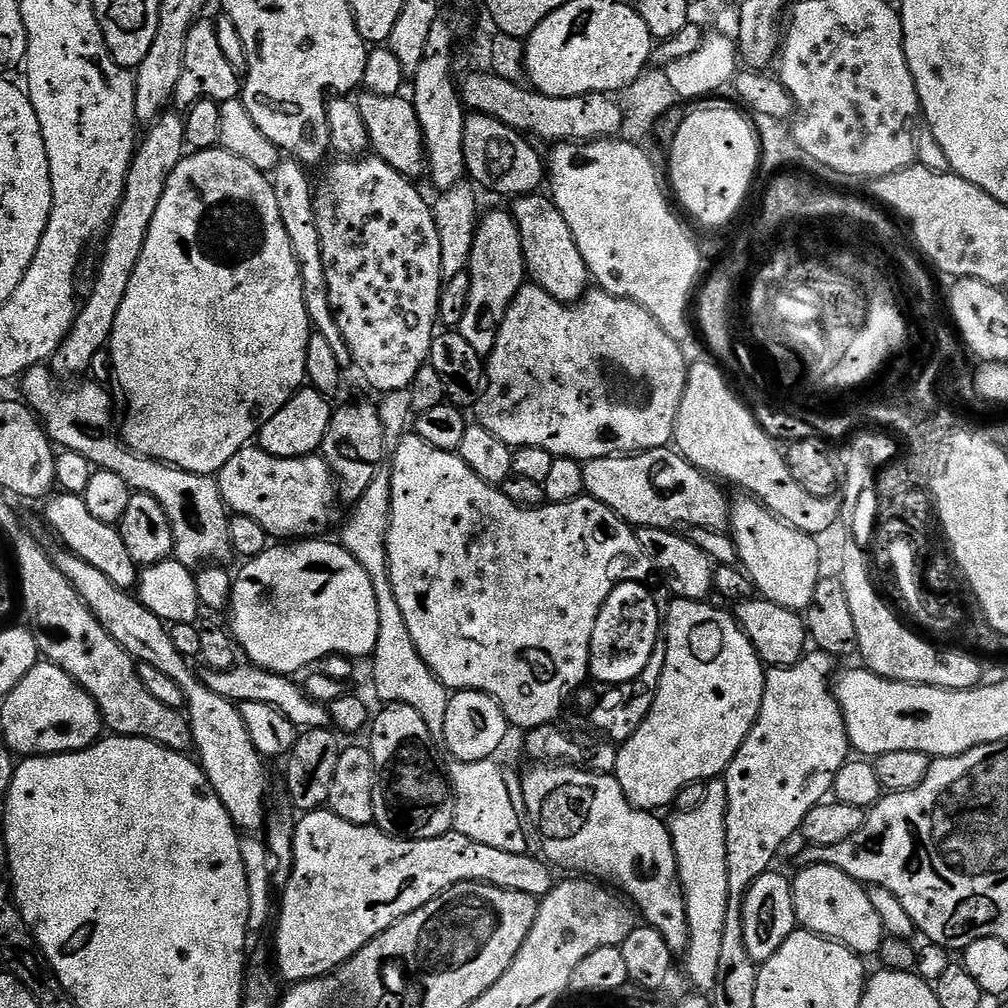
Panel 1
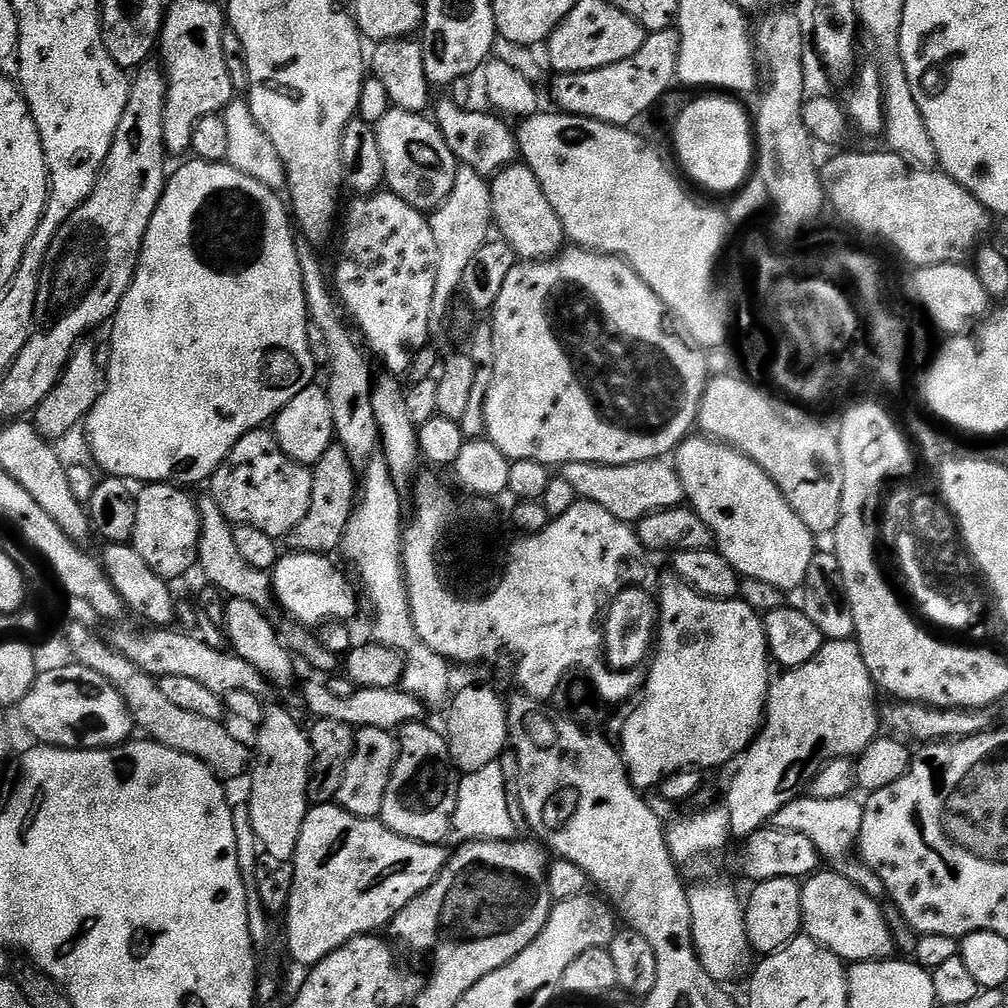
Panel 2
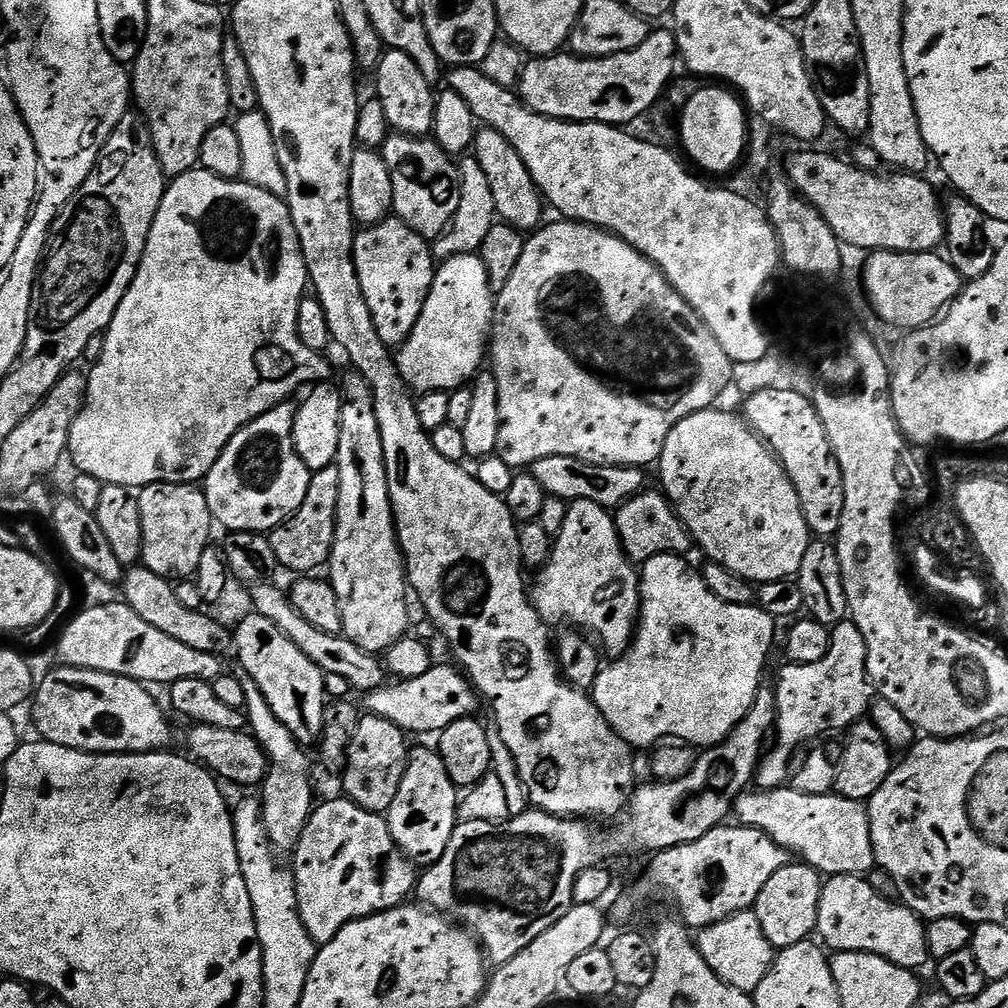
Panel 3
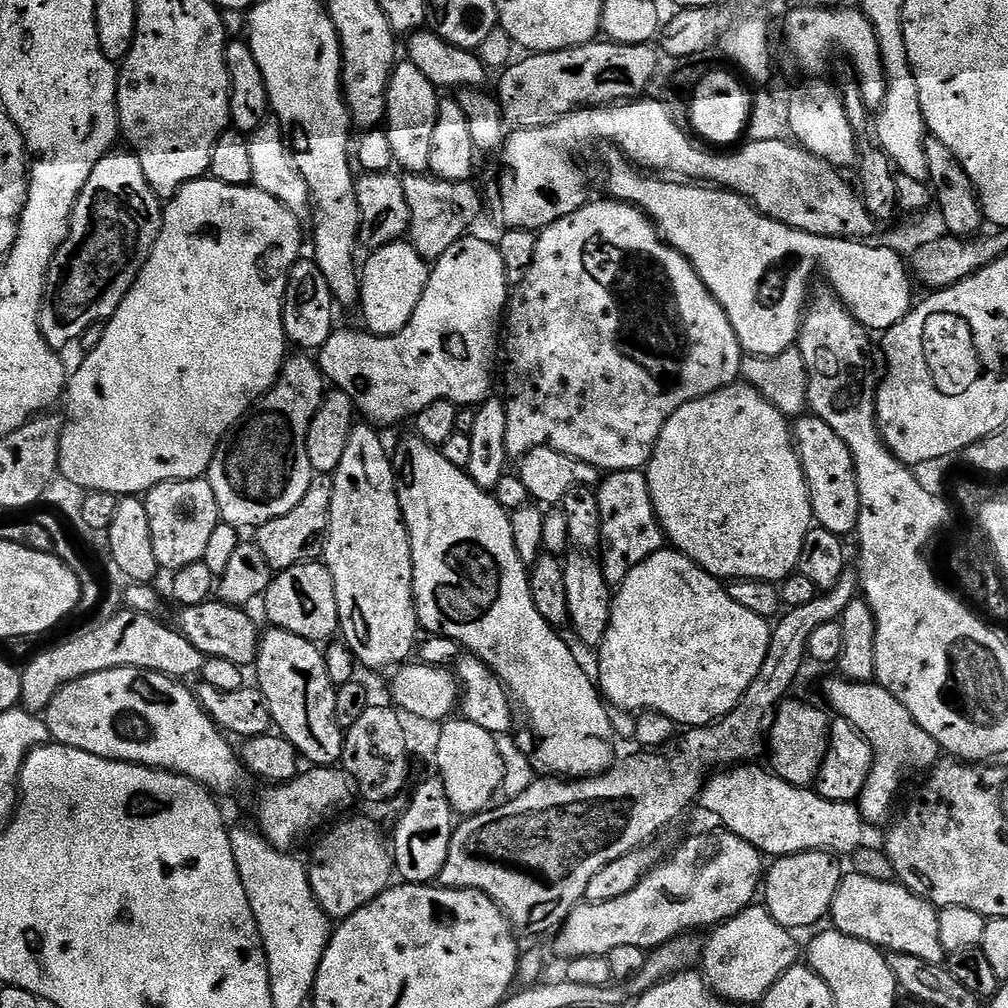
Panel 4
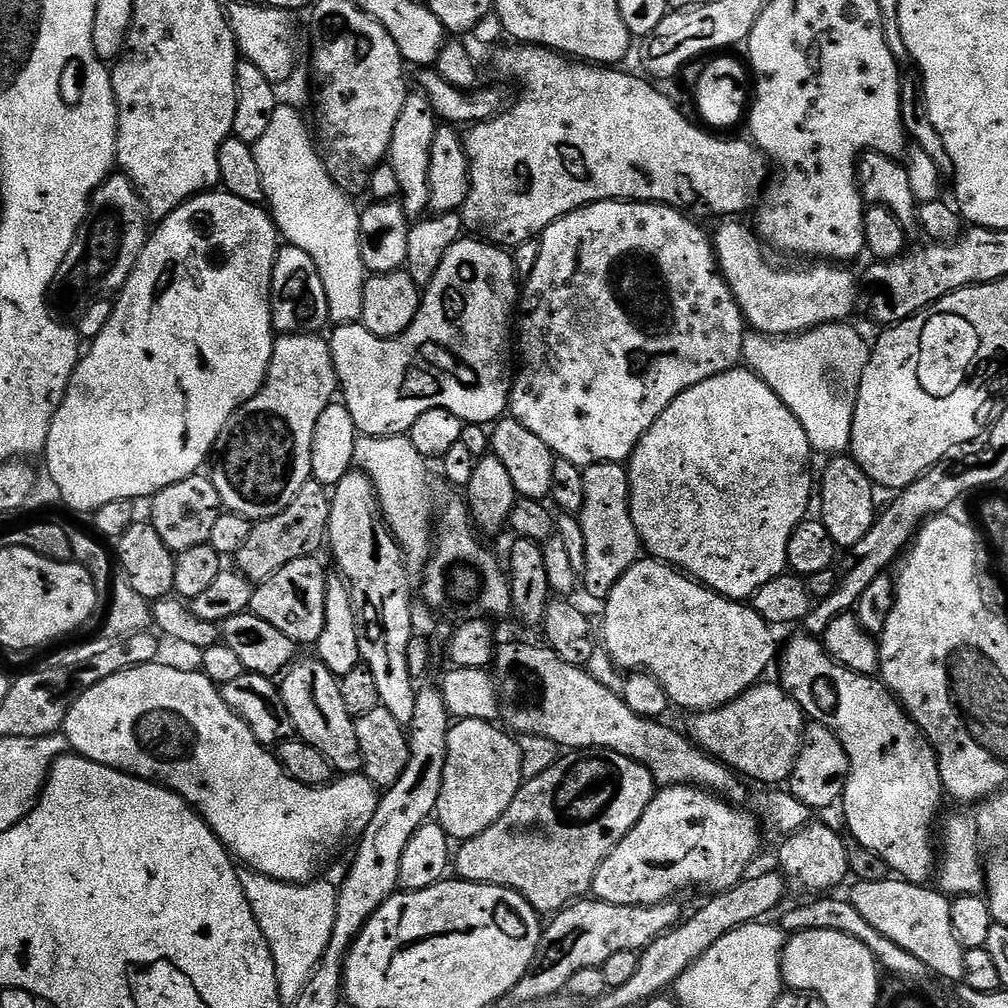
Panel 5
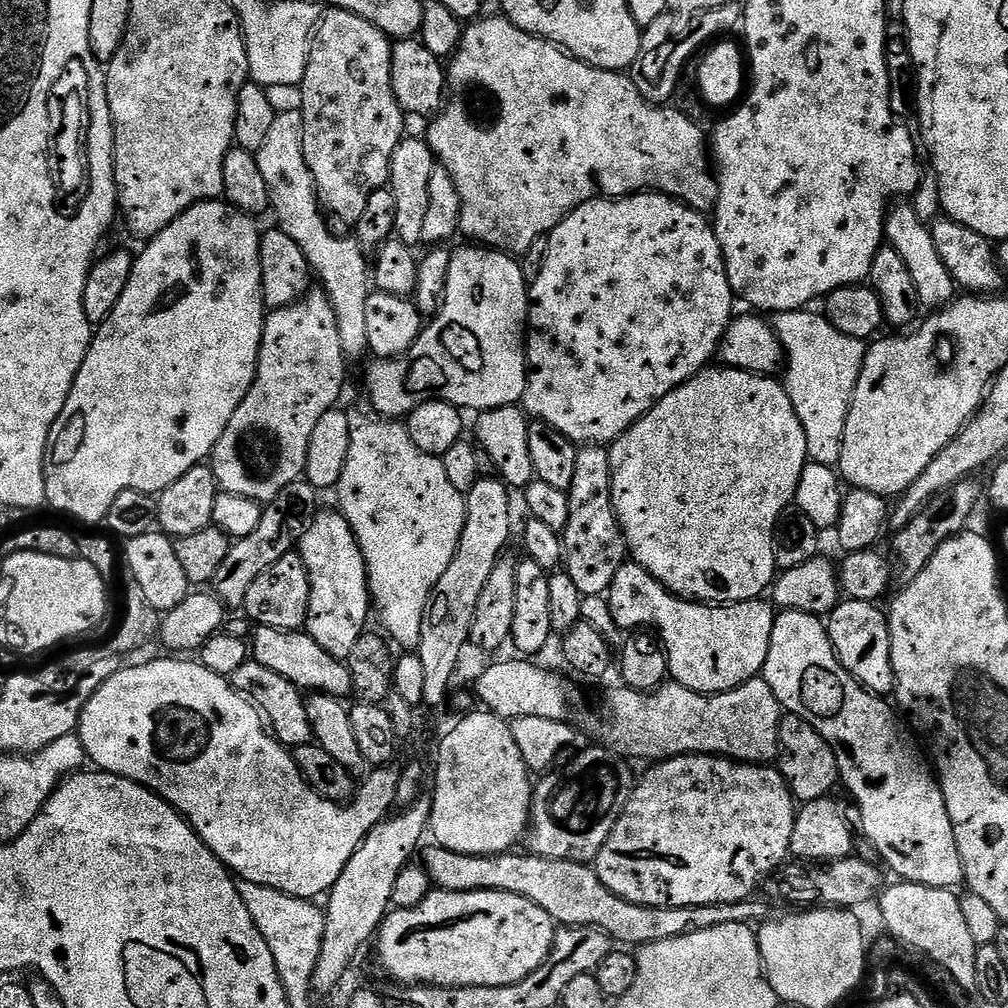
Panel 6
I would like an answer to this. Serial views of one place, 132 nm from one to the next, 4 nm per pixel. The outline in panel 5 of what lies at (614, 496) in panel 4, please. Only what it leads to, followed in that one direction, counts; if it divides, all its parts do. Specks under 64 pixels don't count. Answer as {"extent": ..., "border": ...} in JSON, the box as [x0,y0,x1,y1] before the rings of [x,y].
{"extent":[578,462,642,602],"border":[[[598,462],[583,469],[585,501],[578,519],[582,526],[582,538],[586,542],[586,558],[582,569],[582,588],[597,602],[608,599],[610,590],[634,566],[642,556],[638,530],[634,530],[634,518],[630,514],[630,478],[624,464]]]}

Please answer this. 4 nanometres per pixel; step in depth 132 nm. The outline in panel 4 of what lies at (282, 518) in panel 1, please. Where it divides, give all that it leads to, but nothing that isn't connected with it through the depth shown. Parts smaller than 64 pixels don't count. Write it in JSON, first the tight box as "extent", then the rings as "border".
{"extent":[206,354,326,530],"border":[[[308,354],[289,355],[284,361],[284,369],[271,390],[256,401],[251,412],[247,412],[228,433],[220,439],[214,458],[210,462],[206,479],[214,490],[214,498],[218,502],[220,519],[225,524],[233,524],[241,530],[255,530],[261,524],[274,518],[282,518],[282,514],[290,514],[298,502],[310,490],[314,475],[310,466],[310,454],[306,454],[306,434],[310,430],[310,422],[324,401],[326,381],[320,365]]]}

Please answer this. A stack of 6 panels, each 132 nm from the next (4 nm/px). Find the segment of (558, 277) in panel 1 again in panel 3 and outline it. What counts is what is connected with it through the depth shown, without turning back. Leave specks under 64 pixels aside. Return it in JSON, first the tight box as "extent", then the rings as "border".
{"extent":[474,127,546,234],"border":[[[481,127],[474,141],[474,157],[490,184],[496,216],[503,223],[512,224],[525,234],[541,227],[545,219],[543,216],[546,204],[540,195],[540,189],[536,187],[534,178],[530,178],[530,170],[526,170],[526,162],[518,158],[518,150],[514,150],[514,146],[510,146],[510,142],[506,142],[506,138],[498,134],[498,130]]]}

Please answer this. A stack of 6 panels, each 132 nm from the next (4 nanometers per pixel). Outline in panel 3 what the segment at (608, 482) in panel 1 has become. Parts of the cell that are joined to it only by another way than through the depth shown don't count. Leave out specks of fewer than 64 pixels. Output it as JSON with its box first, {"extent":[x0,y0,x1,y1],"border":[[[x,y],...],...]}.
{"extent":[530,456,646,510],"border":[[[569,456],[542,458],[530,465],[530,471],[534,478],[538,478],[538,484],[542,486],[542,490],[547,495],[557,496],[569,502],[574,500],[598,502],[598,506],[609,510],[619,508],[621,504],[625,504],[639,492],[645,491],[646,488],[646,484],[644,484],[645,469],[627,468],[626,466],[598,466]]]}

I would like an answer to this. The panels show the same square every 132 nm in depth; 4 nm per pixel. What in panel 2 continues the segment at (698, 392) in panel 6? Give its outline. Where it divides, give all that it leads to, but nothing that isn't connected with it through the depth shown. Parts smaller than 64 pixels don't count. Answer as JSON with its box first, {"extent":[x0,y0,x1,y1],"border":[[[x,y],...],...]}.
{"extent":[674,434,818,590],"border":[[[692,434],[676,447],[674,467],[682,482],[687,507],[706,522],[715,547],[741,577],[759,578],[785,590],[799,589],[810,558],[818,551],[814,534],[790,510],[778,486],[748,456],[729,444],[703,434]]]}

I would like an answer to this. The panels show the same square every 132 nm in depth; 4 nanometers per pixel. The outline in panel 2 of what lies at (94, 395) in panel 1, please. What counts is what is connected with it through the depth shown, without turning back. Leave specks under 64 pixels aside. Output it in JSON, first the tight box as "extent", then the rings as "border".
{"extent":[196,499,274,609],"border":[[[201,499],[199,505],[200,541],[196,555],[199,571],[204,571],[204,576],[208,579],[207,583],[225,597],[242,602],[254,602],[254,606],[267,609],[268,603],[271,605],[274,600],[271,571],[258,570],[250,566],[246,558],[242,558],[242,553],[238,551],[238,546],[234,543],[232,533],[234,526],[224,517],[222,510],[213,500]]]}

